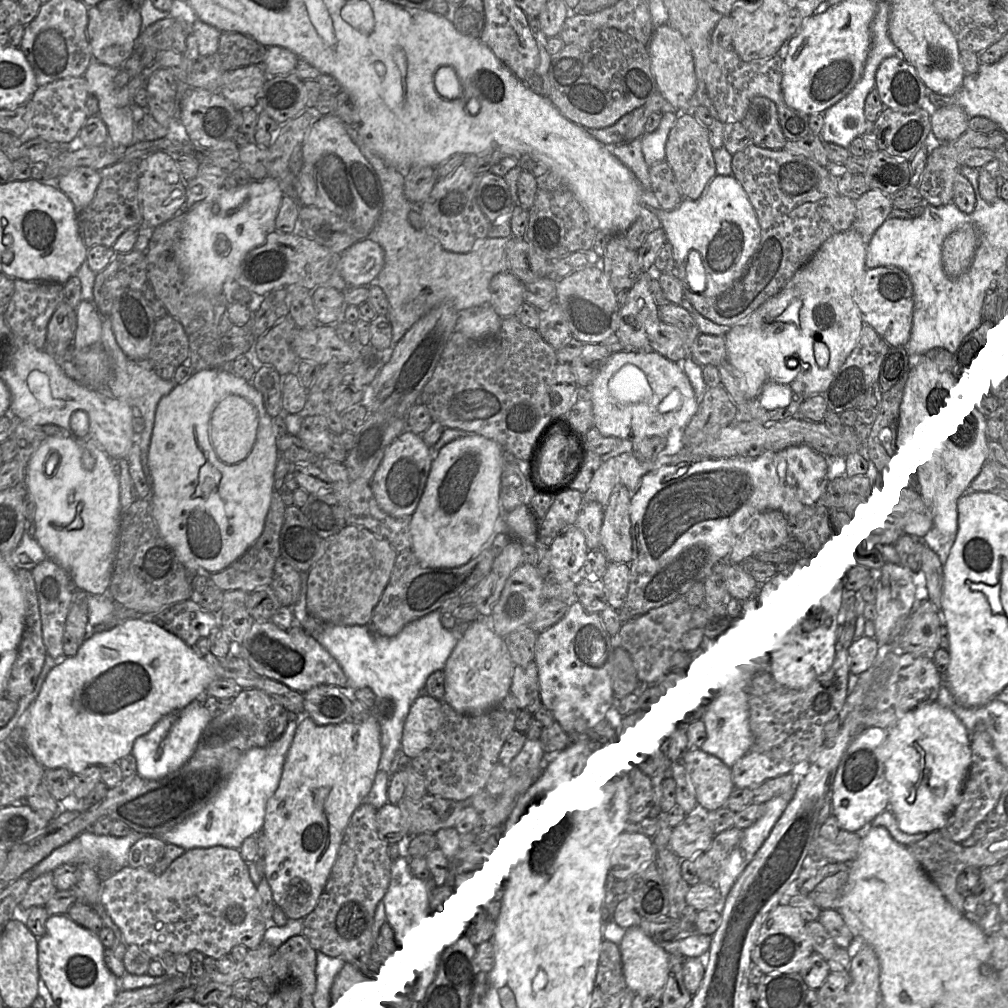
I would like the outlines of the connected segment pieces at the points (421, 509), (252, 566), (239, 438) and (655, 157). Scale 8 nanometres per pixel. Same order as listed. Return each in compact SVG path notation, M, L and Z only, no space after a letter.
M469 434L465 437L457 438L445 445L433 459L430 473L424 488L420 502L409 519L409 528L411 533L412 546L417 559L424 566L431 568L457 568L468 563L475 557L486 545L489 545L489 540L495 532L495 523L502 515L502 507L500 504L501 477L504 469L503 448L497 442L488 439L479 434Z
M275 489L272 492L269 511L260 537L233 564L220 572L209 575L209 582L222 591L241 590L245 593L271 586L275 562L280 557L280 531L284 523L285 508L280 492Z
M227 396L215 408L211 416L211 443L219 460L227 465L235 465L250 454L259 427L256 407L250 400L239 396Z
M671 112L662 113L659 127L652 133L644 133L642 135L642 152L649 167L665 160L666 143L679 114Z

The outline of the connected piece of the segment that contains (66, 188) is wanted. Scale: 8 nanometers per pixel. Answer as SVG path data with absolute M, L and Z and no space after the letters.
M82 166L63 173L57 180L57 186L79 210L92 201L100 182L100 171Z

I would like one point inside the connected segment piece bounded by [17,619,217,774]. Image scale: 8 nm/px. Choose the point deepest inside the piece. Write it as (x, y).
(91, 708)

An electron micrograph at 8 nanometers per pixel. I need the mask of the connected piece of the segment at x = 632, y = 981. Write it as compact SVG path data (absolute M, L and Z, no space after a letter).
M639 926L626 928L619 948L627 988L636 995L660 998L668 979L670 955Z

